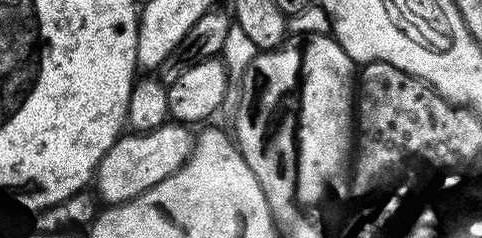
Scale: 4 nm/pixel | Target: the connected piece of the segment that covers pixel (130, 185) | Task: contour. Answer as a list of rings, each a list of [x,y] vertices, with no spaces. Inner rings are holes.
[[[165,122],[158,128],[152,129],[151,132],[134,132],[133,134],[119,136],[118,141],[107,150],[104,158],[98,164],[96,173],[96,184],[98,180],[97,199],[106,206],[127,204],[129,200],[135,200],[139,194],[147,192],[149,188],[159,184],[168,174],[183,164],[190,155],[190,149],[193,147],[193,137],[189,130],[191,129],[185,123]]]

